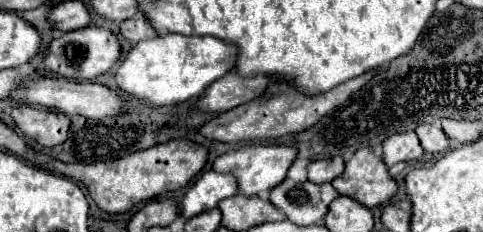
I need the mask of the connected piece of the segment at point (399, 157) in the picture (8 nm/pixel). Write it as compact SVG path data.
M408 131L408 133L398 133L398 135L390 135L382 141L382 149L384 149L384 163L388 167L392 167L394 163L398 161L412 161L412 159L418 159L424 149L416 137L414 131Z

